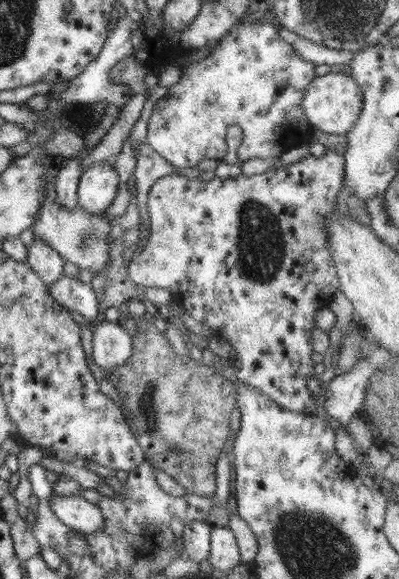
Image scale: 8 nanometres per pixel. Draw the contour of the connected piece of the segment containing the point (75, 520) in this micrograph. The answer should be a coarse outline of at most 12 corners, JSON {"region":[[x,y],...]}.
{"region":[[53,493],[52,513],[71,530],[103,528],[98,505],[80,495]]}

